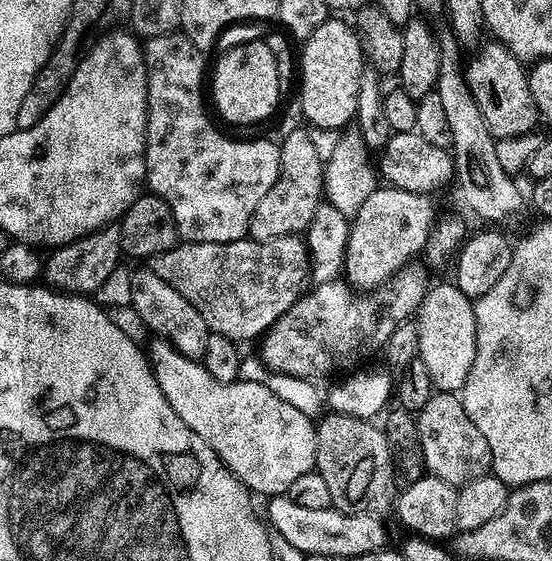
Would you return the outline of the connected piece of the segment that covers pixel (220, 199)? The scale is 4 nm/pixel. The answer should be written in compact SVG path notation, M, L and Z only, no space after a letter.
M175 30L163 36L151 36L145 41L142 57L146 63L146 178L145 183L153 195L159 196L172 210L176 218L176 230L179 237L185 243L195 244L196 242L236 242L237 240L247 239L252 214L256 206L260 206L264 194L272 190L272 182L280 174L280 147L270 140L229 140L224 133L218 132L216 125L210 121L210 116L206 113L206 104L202 101L202 79L208 76L208 60L204 57L203 49L194 45L189 38L181 31Z

